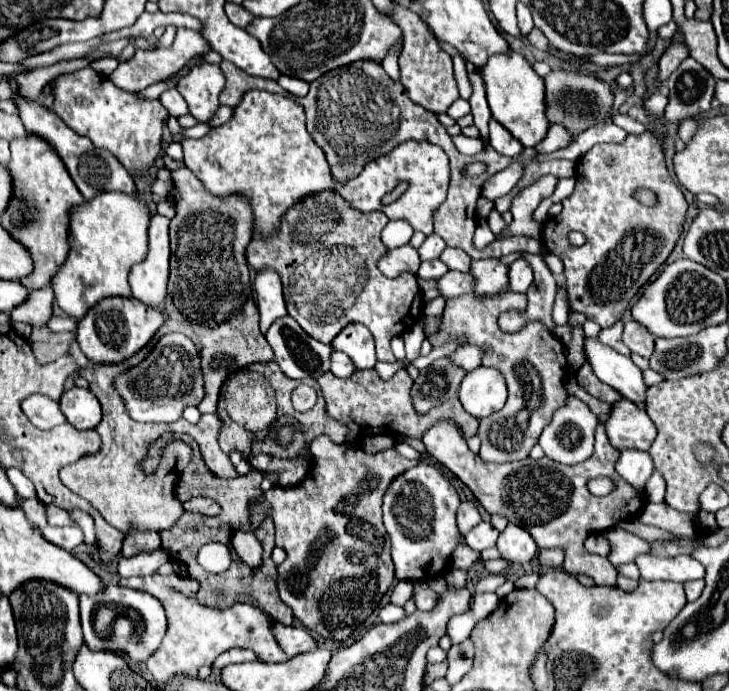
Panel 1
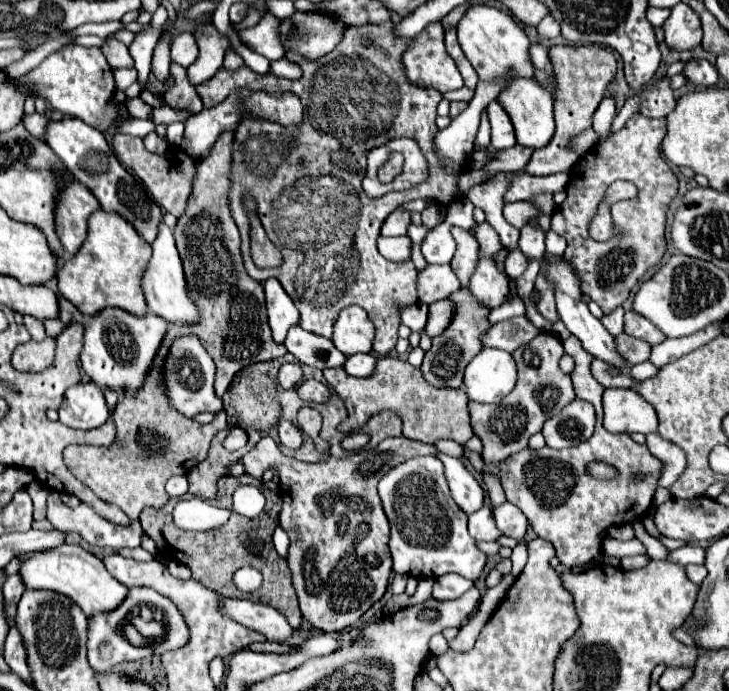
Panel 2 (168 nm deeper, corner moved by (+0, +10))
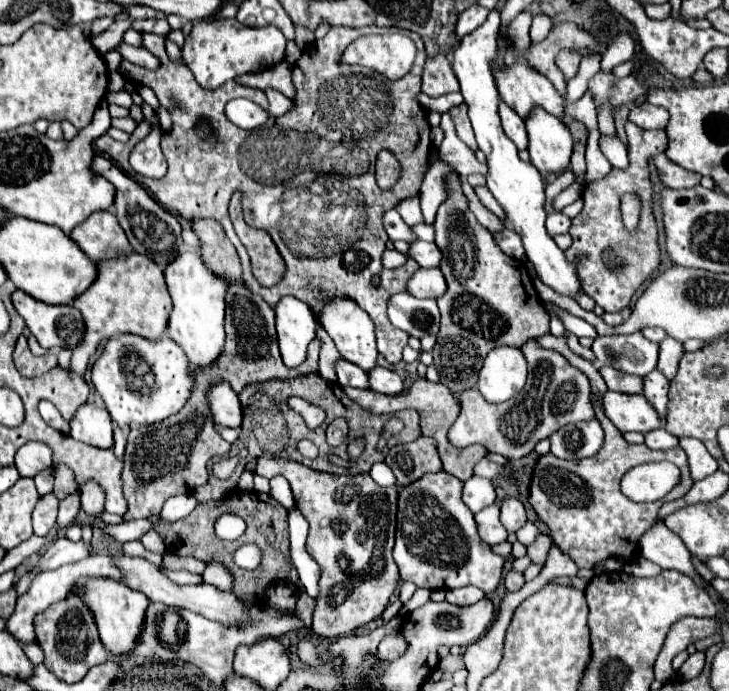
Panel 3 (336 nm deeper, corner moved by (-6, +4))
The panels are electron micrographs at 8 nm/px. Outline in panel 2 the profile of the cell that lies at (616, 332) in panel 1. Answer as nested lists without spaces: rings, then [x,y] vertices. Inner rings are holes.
[[[617,307],[615,311],[611,311],[609,315],[603,315],[601,317],[601,323],[603,327],[611,333],[611,335],[617,335],[623,331],[623,307]]]

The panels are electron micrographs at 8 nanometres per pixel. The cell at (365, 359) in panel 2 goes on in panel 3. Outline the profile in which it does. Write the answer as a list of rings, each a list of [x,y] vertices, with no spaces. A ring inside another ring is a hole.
[[[373,367],[371,371],[367,371],[369,375],[369,387],[379,391],[379,393],[385,393],[385,395],[397,395],[403,391],[403,381],[401,377],[387,369],[387,367]]]

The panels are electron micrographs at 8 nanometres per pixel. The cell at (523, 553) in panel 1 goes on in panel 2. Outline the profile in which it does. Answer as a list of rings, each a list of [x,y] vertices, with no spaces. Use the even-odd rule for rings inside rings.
[[[505,501],[503,505],[493,509],[493,515],[495,515],[497,527],[503,531],[503,535],[513,537],[517,541],[523,541],[529,523],[527,523],[527,517],[523,515],[523,511],[517,505]]]

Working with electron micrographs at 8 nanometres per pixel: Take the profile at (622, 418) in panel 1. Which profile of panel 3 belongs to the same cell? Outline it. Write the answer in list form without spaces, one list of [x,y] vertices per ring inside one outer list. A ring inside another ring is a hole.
[[[607,391],[603,395],[603,409],[611,423],[621,431],[647,433],[661,427],[661,417],[643,395],[627,395]]]

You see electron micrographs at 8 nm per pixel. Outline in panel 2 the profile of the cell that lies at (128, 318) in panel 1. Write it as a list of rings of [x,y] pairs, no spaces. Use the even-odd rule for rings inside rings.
[[[105,309],[97,317],[91,317],[91,321],[85,325],[85,345],[81,351],[81,367],[91,377],[91,381],[101,389],[113,389],[119,395],[129,389],[137,391],[145,383],[145,377],[153,365],[153,359],[161,347],[165,333],[167,333],[167,323],[161,321],[161,317],[153,317],[153,315],[133,317],[123,309]]]

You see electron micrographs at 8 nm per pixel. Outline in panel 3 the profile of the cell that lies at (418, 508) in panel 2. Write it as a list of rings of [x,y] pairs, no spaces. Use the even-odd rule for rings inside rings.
[[[385,463],[371,467],[371,477],[381,487],[397,489],[397,535],[393,557],[399,565],[401,579],[427,589],[455,589],[475,585],[485,593],[495,591],[503,575],[505,557],[491,551],[477,535],[473,513],[461,501],[463,483],[447,471],[427,473],[415,483],[397,485],[393,471]]]

